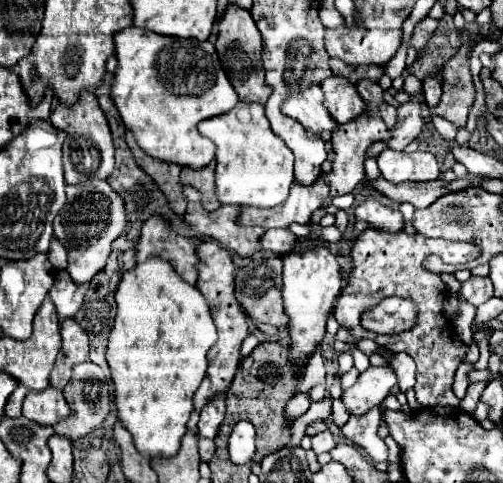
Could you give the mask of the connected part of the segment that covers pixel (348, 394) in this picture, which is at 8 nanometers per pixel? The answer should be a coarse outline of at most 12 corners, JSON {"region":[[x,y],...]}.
{"region":[[369,367],[343,393],[349,413],[377,407],[397,385],[393,367]]}

